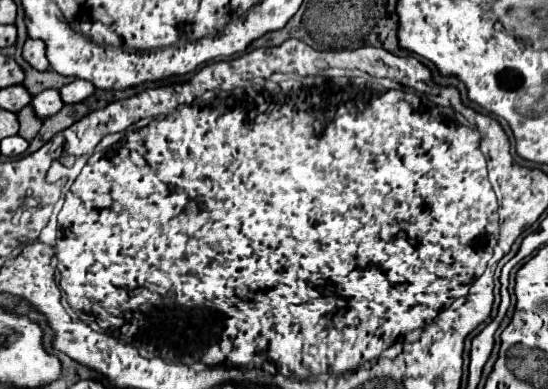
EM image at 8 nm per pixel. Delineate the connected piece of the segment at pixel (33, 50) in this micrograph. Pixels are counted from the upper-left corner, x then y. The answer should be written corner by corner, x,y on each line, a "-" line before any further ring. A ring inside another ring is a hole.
28,39
24,45
24,59
38,71
46,71
50,67
46,59
46,45
42,39

